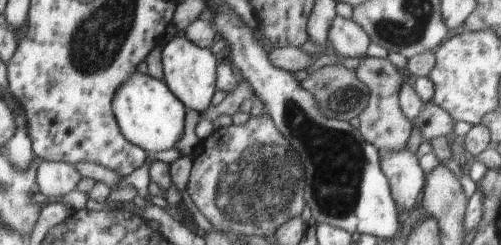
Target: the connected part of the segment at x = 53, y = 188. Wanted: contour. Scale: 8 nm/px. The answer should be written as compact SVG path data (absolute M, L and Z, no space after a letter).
M44 160L37 173L40 191L48 197L59 197L74 191L81 181L81 173L75 165L66 162Z

